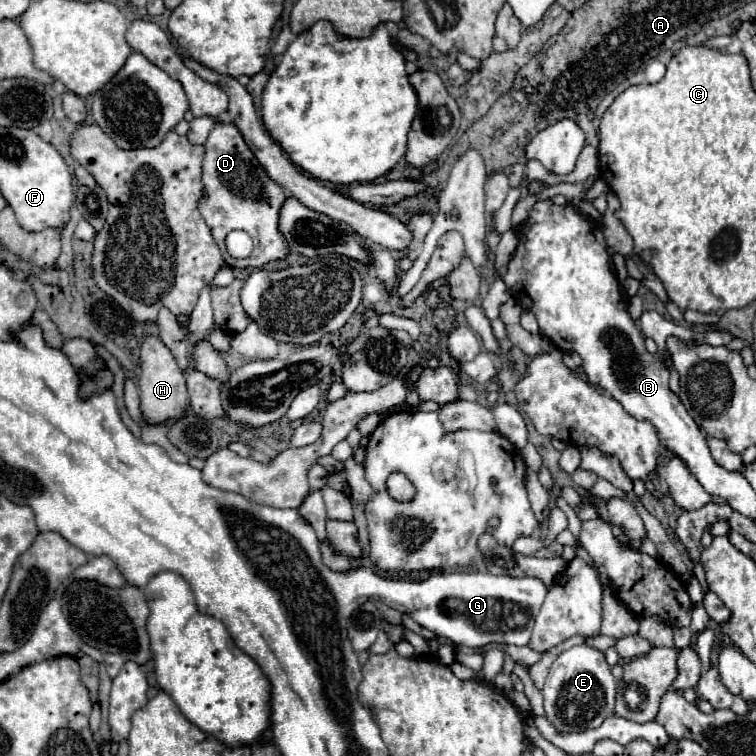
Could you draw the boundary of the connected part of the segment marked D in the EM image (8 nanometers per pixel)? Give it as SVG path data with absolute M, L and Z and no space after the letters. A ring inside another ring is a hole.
M217 123L205 141L203 159L203 197L199 211L211 229L215 243L223 249L223 259L231 267L263 267L265 263L285 259L289 247L285 235L279 231L279 211L287 199L285 189L267 177L265 169L245 145L239 129L233 123ZM233 229L243 229L253 239L253 253L245 259L233 259L225 251L225 235Z

